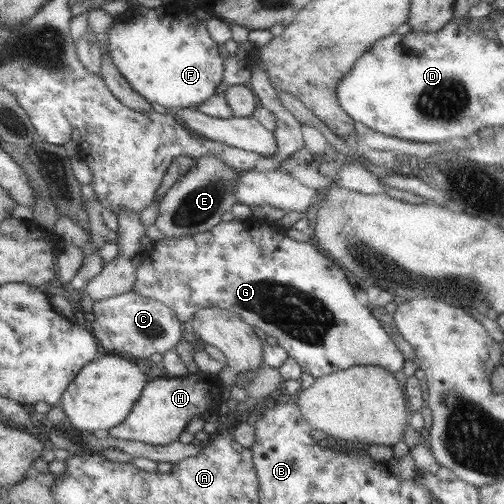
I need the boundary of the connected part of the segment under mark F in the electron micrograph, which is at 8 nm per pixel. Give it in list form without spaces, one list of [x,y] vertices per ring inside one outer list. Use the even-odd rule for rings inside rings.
[[[130,5],[130,8],[124,12],[124,14],[115,17],[116,22],[114,22],[110,27],[110,30],[108,30],[108,55],[111,58],[113,65],[123,74],[123,77],[130,83],[130,86],[132,86],[138,94],[142,95],[147,102],[162,105],[163,107],[166,107],[167,110],[186,109],[190,106],[200,105],[206,102],[208,98],[215,94],[216,87],[222,83],[222,77],[225,71],[225,53],[223,47],[212,40],[205,22],[198,20],[194,12],[192,14],[181,16],[176,16],[176,14],[180,14],[180,12],[176,12],[174,8],[164,10],[163,7],[146,8],[146,6]]]

